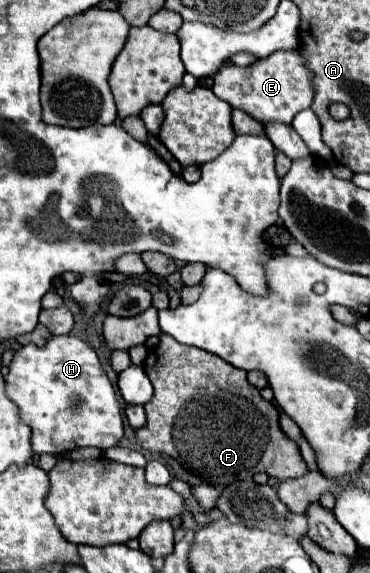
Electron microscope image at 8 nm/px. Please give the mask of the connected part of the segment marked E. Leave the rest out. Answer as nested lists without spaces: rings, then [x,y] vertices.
[[[299,50],[277,52],[265,60],[257,60],[247,68],[239,68],[235,64],[225,64],[213,76],[213,94],[225,100],[231,108],[239,108],[247,112],[261,124],[279,122],[291,126],[297,112],[305,110],[313,102],[313,88],[309,84],[311,72],[305,68]]]

